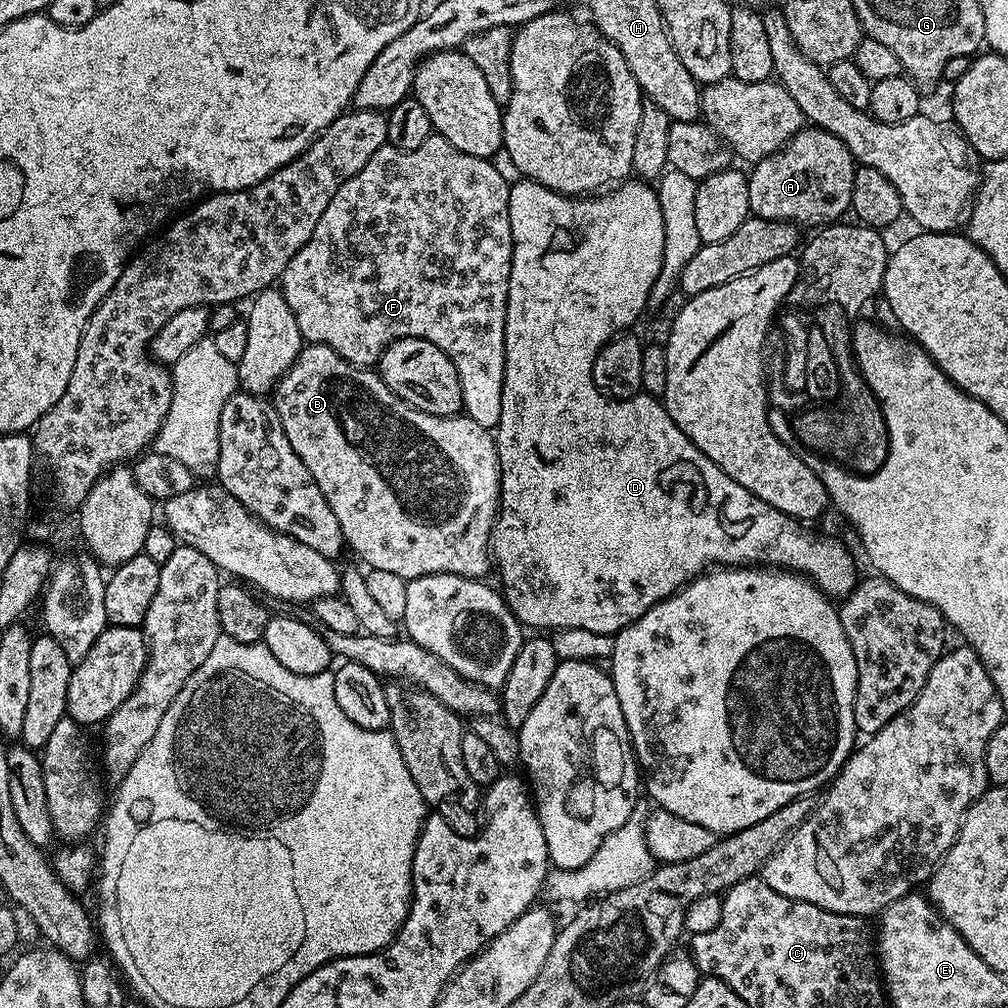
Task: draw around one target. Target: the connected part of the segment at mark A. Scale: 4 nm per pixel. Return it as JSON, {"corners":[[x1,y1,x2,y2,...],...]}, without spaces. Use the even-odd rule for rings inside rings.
{"corners":[[805,126,792,140,774,154,755,161,753,172,748,176,749,213,761,216,763,220,784,220,787,224,828,224,831,220,839,221,845,211,852,207,852,187,858,164,846,145,826,129]]}

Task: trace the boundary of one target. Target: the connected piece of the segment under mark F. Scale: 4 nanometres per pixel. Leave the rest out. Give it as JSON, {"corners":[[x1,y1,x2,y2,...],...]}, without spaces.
{"corners":[[433,134,426,138,426,142,422,142,422,146,418,146,418,150,410,150,403,152,391,146,379,148,374,154,374,158,370,158,370,162,366,162,366,166,362,166,362,170,358,170,358,174,354,174,343,184,338,190,338,194,334,194,334,198,330,198,330,206,326,206,326,210,322,210,322,218,318,218,318,226,314,226,314,234,310,234,310,242,306,242,306,246,302,246,302,250,298,250,298,254,294,254,294,258,290,258,290,262,286,266,282,277,282,291,286,298,286,306,290,306,290,310,294,310,294,322,298,322,298,330,303,334,305,341,309,344,325,344,330,346,330,350,334,350,342,358,346,358,346,362,357,366,376,366,380,363,380,355,393,344,395,340,402,338,422,338,426,342,434,342,434,346,438,346,445,354,454,362,454,366,458,370,458,378,462,382,462,390,464,391,463,411,474,422,478,422,478,426,495,430,498,426,498,418,502,414,502,382,504,381,504,327,506,326,506,302,508,301,508,287,510,286,510,266,512,265,512,231,510,230,510,180,507,180,498,169,492,165,491,159,482,156,471,156,462,150,458,150,450,143,447,138,439,134]]}

